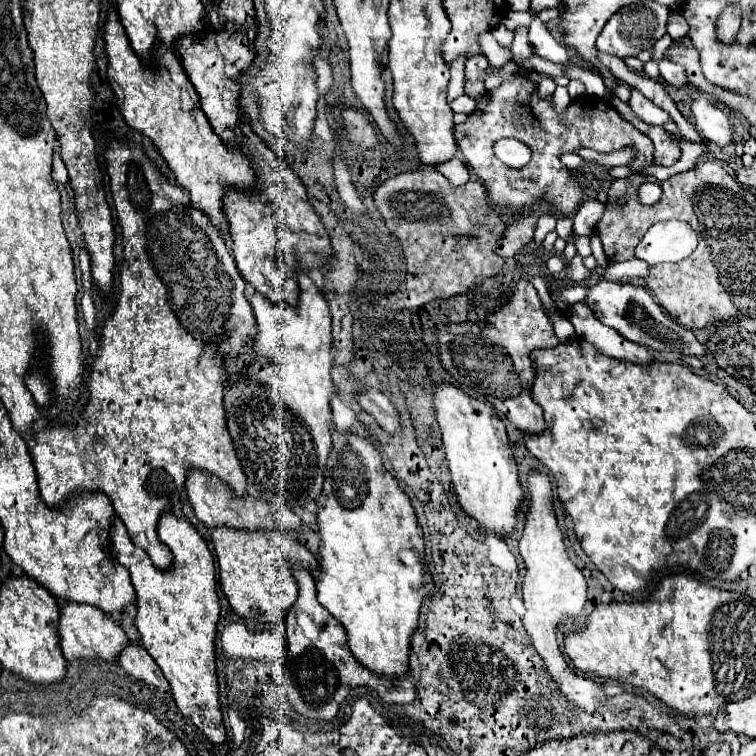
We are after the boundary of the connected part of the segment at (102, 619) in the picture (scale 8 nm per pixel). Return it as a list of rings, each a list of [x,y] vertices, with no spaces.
[[[62,603],[60,615],[62,619],[58,625],[58,633],[60,633],[62,653],[68,663],[80,661],[80,659],[88,659],[88,661],[102,659],[108,663],[116,663],[122,649],[128,647],[128,635],[120,629],[114,617],[102,615],[102,611],[96,607],[80,605],[80,603]]]

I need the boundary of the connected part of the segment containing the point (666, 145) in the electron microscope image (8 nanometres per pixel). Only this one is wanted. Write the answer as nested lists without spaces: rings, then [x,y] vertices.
[[[664,131],[664,137],[652,137],[654,139],[654,163],[656,165],[672,165],[680,157],[680,147],[670,139],[670,135]]]

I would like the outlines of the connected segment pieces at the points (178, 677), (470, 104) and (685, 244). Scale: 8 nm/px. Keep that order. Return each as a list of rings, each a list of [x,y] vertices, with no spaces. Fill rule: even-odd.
[[[164,513],[156,531],[158,537],[174,553],[174,567],[170,571],[156,569],[150,557],[144,551],[136,549],[118,517],[114,517],[110,531],[112,553],[116,561],[130,571],[130,579],[138,597],[136,627],[140,631],[144,649],[152,655],[168,679],[180,713],[188,717],[210,743],[220,745],[226,743],[226,729],[222,723],[216,675],[214,641],[218,633],[216,625],[220,619],[220,603],[216,593],[214,559],[196,529],[174,513]]]
[[[462,95],[462,97],[458,97],[454,103],[450,103],[450,107],[452,107],[454,113],[466,113],[466,115],[470,115],[470,113],[476,109],[476,101],[474,101],[472,97]]]
[[[672,219],[656,223],[648,229],[640,245],[636,247],[636,257],[648,265],[677,263],[691,255],[698,245],[698,235],[684,221]]]

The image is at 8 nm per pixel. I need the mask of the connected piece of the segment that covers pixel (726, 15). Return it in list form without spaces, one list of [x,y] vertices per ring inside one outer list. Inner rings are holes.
[[[727,5],[718,19],[718,35],[720,41],[731,44],[736,41],[736,31],[741,24],[741,11],[739,5]]]

